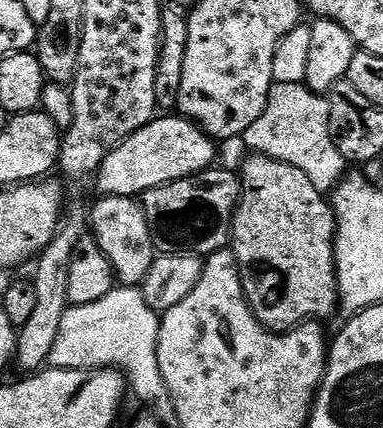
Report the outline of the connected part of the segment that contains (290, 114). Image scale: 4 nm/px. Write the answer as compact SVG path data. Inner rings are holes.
M274 83L262 116L244 131L241 141L254 154L269 156L302 170L322 193L332 192L347 173L347 162L331 137L329 100L302 83Z

